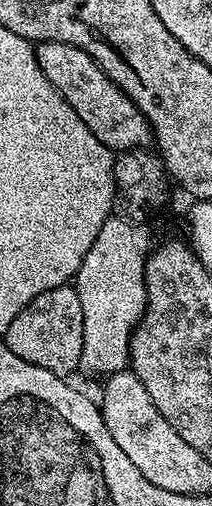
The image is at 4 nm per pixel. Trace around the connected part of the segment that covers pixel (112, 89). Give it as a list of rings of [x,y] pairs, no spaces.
[[[41,42],[36,46],[36,59],[38,68],[42,68],[42,76],[50,80],[58,96],[62,96],[62,100],[78,112],[82,124],[86,124],[86,128],[90,128],[90,132],[94,132],[94,136],[98,136],[108,150],[121,152],[153,145],[152,127],[134,100],[130,100],[130,96],[126,96],[126,92],[122,92],[118,84],[114,84],[114,80],[98,68],[95,60],[82,52],[82,48],[74,48],[74,44],[69,42]]]

